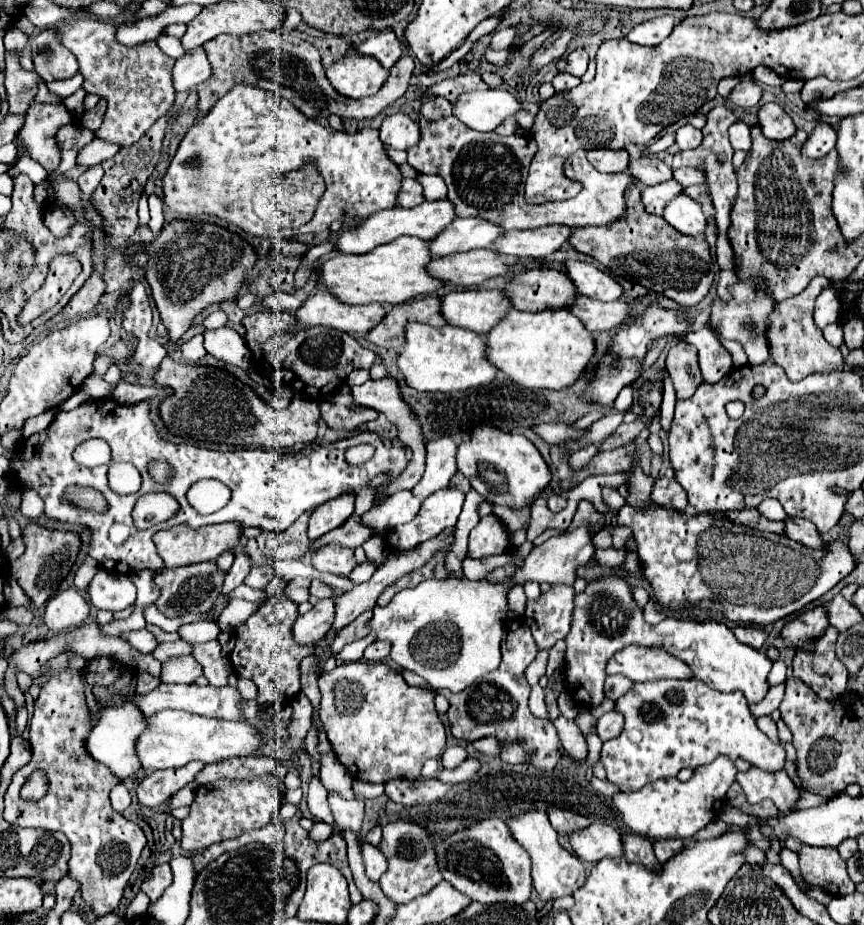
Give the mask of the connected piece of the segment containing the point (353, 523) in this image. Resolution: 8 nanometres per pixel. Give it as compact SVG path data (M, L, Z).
M351 515L351 519L347 519L347 523L343 527L337 527L335 531L329 531L319 541L309 545L309 551L307 551L307 555L301 561L309 561L311 551L315 551L315 547L321 547L321 543L339 543L343 547L355 549L357 545L363 545L371 535L373 535L373 529L363 525L359 515Z

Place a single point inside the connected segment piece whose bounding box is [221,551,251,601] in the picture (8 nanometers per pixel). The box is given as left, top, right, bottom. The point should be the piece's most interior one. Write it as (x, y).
(242, 566)

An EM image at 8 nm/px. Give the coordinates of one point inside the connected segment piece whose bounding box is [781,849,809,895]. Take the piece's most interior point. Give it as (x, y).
(788, 858)

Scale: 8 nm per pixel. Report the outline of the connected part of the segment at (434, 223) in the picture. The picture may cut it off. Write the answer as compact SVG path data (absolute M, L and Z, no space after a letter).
M447 199L425 201L425 203L421 203L413 209L395 209L395 207L393 209L383 209L379 213L369 215L363 223L359 223L351 229L343 229L341 235L335 241L335 249L343 255L361 255L361 253L367 253L367 251L375 249L377 245L391 243L393 239L397 239L401 235L431 239L439 231L443 231L443 227L447 227L447 223L451 223L451 219L455 219L455 211L453 211L451 203L447 203Z

